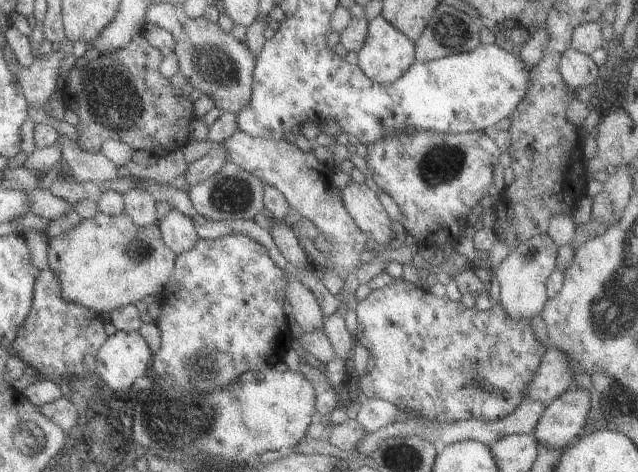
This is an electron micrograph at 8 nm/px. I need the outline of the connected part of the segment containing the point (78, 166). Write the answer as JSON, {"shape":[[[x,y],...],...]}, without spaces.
{"shape":[[[64,135],[58,136],[56,142],[71,181],[106,182],[118,178],[116,174],[118,168],[99,152],[89,153],[80,150],[76,142],[72,142]]]}

